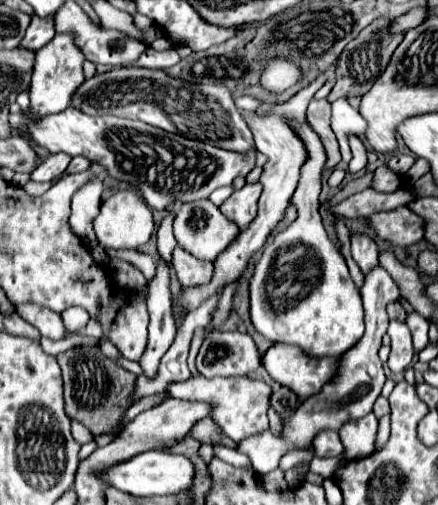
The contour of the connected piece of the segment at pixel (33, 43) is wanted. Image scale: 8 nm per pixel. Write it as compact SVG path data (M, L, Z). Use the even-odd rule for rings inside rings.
M33 16L33 20L31 20L29 28L27 28L27 34L25 34L21 46L29 48L33 52L37 52L39 48L43 48L55 36L55 26L53 24L55 24L53 16L45 16L45 18Z

